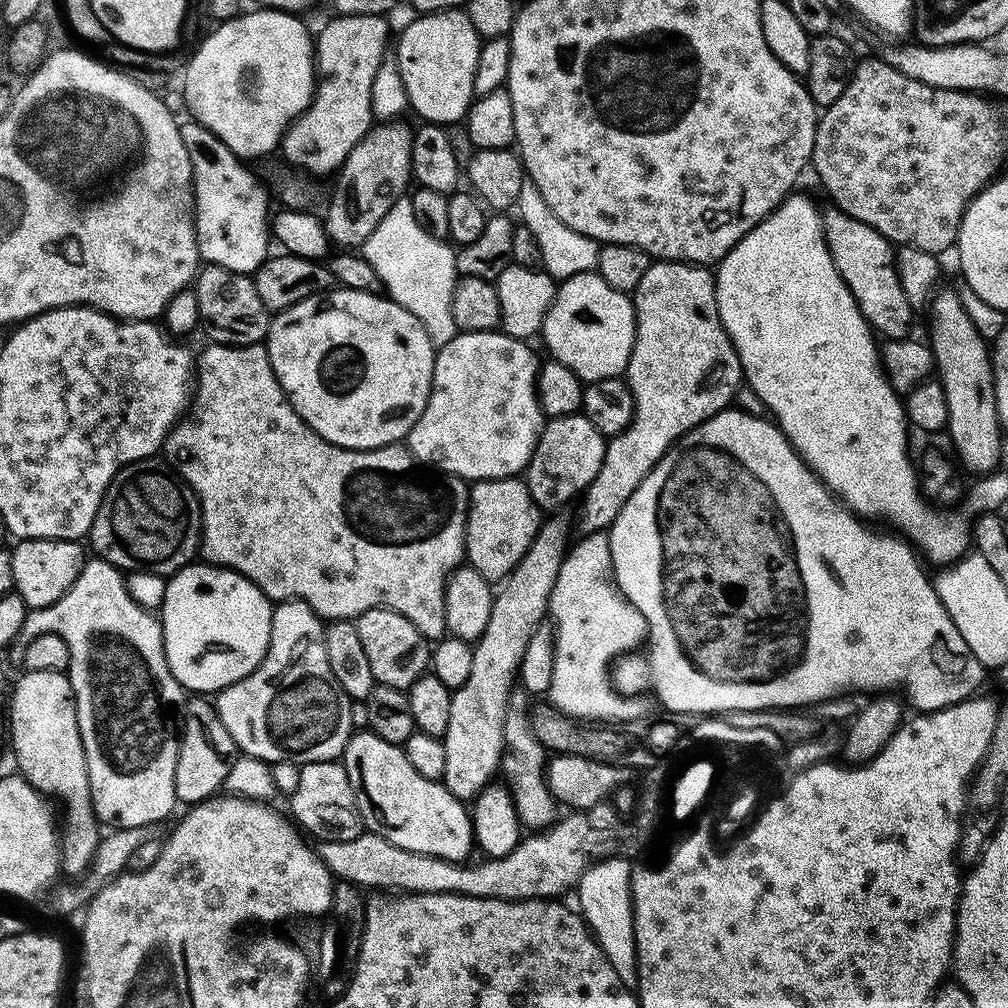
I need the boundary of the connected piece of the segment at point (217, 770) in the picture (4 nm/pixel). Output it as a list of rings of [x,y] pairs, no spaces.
[[[192,698],[185,703],[182,713],[182,731],[178,762],[174,766],[174,790],[181,805],[203,804],[224,788],[226,774],[230,770],[237,751],[234,738],[226,734],[226,726],[216,713],[216,705],[208,698]]]

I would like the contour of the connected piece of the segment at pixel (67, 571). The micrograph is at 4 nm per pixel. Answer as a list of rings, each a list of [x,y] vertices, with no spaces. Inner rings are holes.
[[[20,540],[17,545],[11,549],[12,586],[28,603],[29,609],[45,608],[58,602],[58,598],[74,586],[78,574],[84,569],[86,553],[83,543],[74,540]]]

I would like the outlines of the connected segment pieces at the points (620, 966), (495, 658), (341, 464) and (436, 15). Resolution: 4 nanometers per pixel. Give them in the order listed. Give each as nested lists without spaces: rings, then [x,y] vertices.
[[[628,858],[597,859],[589,863],[581,874],[574,895],[580,899],[578,911],[584,917],[595,941],[606,954],[614,974],[622,978],[624,987],[636,987],[636,935],[632,917],[631,870],[633,861]]]
[[[552,514],[541,523],[536,532],[528,553],[520,559],[518,566],[509,576],[504,577],[498,591],[492,597],[492,609],[490,610],[490,622],[486,622],[486,630],[475,641],[470,662],[470,675],[466,682],[451,693],[449,725],[443,734],[443,742],[446,746],[446,774],[443,778],[444,787],[450,790],[460,800],[472,802],[481,791],[493,783],[492,775],[497,775],[500,767],[500,758],[503,754],[503,723],[506,722],[508,699],[517,681],[522,662],[522,654],[526,654],[526,642],[536,629],[545,623],[549,615],[548,602],[551,591],[554,590],[555,579],[558,578],[559,566],[570,549],[572,536],[572,524],[564,514]]]
[[[209,343],[204,353],[199,353],[194,364],[194,395],[186,415],[169,432],[164,441],[163,455],[176,469],[200,500],[200,527],[202,539],[200,552],[209,564],[230,568],[253,580],[273,602],[282,600],[305,600],[325,621],[351,620],[371,608],[393,608],[398,614],[410,618],[414,626],[429,642],[445,639],[448,626],[444,589],[448,577],[465,563],[464,531],[468,521],[469,481],[461,476],[433,470],[413,456],[403,443],[387,444],[381,448],[339,448],[329,440],[323,440],[307,422],[298,415],[288,396],[282,390],[274,374],[274,366],[264,344],[234,346],[233,344]]]
[[[449,10],[447,12],[430,12],[415,17],[413,24],[404,28],[400,41],[396,44],[394,57],[401,72],[405,92],[408,95],[408,108],[416,111],[421,121],[430,124],[449,126],[465,119],[469,108],[474,103],[474,70],[478,66],[478,54],[482,37],[470,26],[467,11]]]

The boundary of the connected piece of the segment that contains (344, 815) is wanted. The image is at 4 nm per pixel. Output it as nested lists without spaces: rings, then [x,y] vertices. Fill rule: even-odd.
[[[327,760],[301,767],[298,774],[298,790],[290,798],[290,816],[297,825],[313,832],[321,841],[350,840],[358,838],[362,832],[360,811],[354,798],[354,786],[346,774],[343,763]]]

